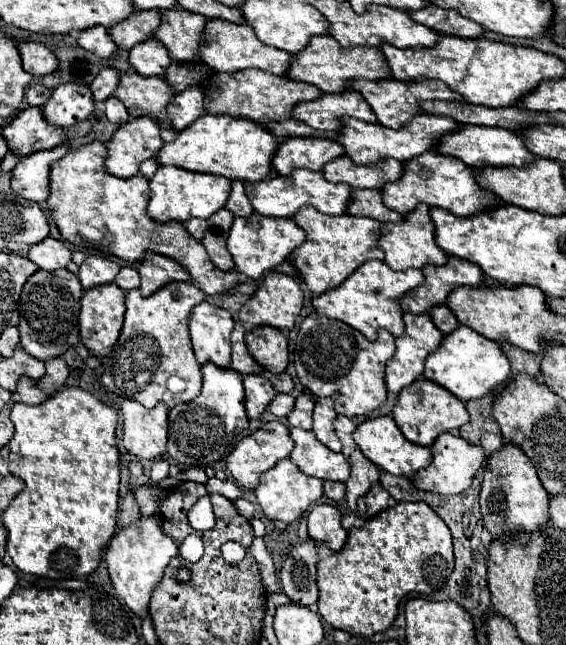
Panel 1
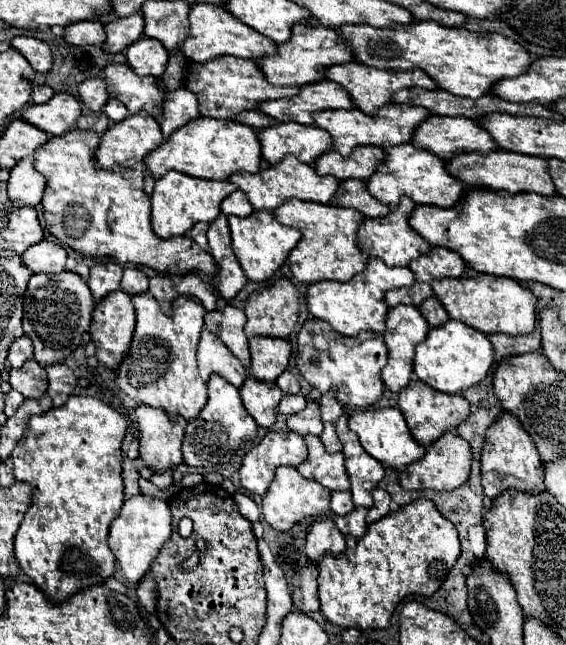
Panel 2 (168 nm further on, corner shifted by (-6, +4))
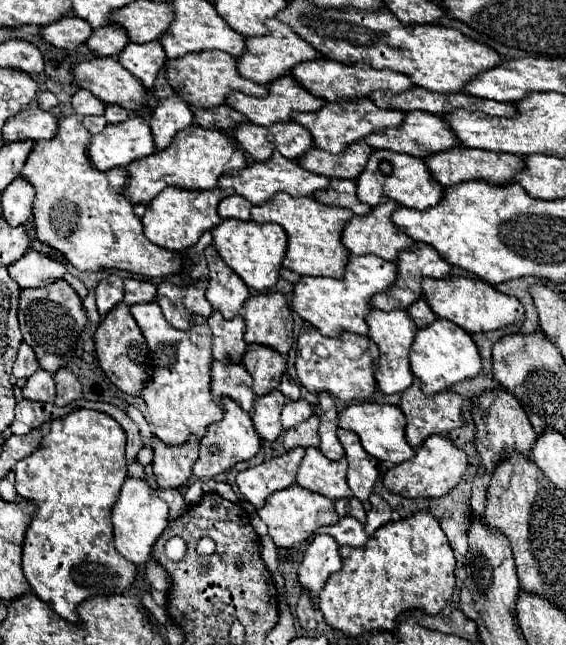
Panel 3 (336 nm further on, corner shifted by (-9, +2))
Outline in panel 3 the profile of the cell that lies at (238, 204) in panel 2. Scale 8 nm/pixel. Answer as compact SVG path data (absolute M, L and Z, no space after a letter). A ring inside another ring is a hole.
M233 194L233 196L227 196L225 200L221 200L219 204L219 216L225 220L225 218L239 218L239 220L249 220L251 218L251 204L239 196L239 194Z

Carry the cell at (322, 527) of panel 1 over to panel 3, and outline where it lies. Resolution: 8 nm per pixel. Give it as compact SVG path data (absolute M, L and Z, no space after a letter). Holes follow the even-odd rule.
M317 534L309 548L305 550L305 558L299 566L299 582L315 598L317 592L323 588L325 580L333 572L339 572L339 568L341 568L339 544L329 534Z

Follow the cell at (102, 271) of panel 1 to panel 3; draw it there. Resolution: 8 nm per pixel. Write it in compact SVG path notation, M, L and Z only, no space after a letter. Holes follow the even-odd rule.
M111 274L103 278L97 288L97 310L101 316L105 316L117 302L123 302L123 278L117 274Z

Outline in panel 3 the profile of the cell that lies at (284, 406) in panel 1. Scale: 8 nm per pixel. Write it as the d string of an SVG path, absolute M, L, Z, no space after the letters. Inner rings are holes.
M305 400L287 402L287 404L283 406L283 412L281 412L281 424L283 424L283 428L297 426L297 424L301 424L303 420L307 420L311 414L313 414L313 408L311 408L309 402L305 402Z

